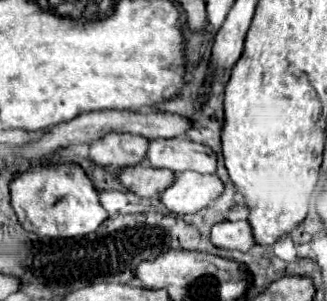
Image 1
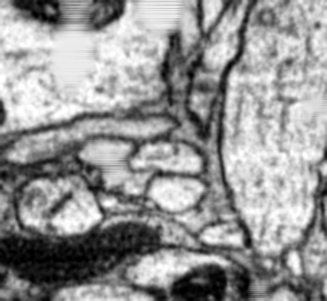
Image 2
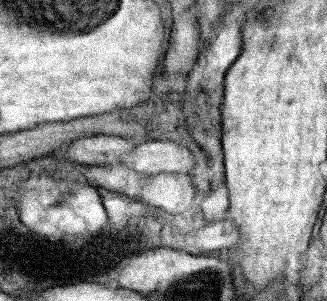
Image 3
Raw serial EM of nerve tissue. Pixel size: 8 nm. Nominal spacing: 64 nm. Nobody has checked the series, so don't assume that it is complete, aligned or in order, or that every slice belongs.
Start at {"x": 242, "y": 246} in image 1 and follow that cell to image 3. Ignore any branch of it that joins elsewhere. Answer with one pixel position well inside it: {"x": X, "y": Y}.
{"x": 212, "y": 237}

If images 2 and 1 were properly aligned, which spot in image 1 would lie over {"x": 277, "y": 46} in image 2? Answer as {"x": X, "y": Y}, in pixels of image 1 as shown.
{"x": 278, "y": 48}

